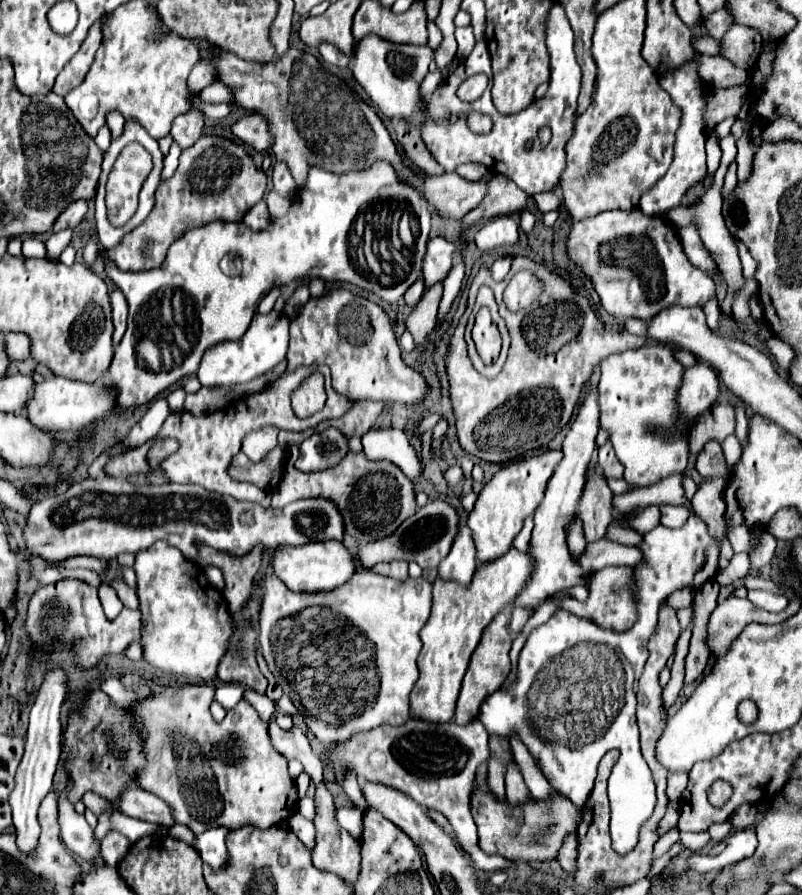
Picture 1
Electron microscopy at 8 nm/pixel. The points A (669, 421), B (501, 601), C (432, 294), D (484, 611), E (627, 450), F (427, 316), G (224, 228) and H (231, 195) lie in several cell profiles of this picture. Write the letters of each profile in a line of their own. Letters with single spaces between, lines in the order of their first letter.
A E
B D
C F
G
H

